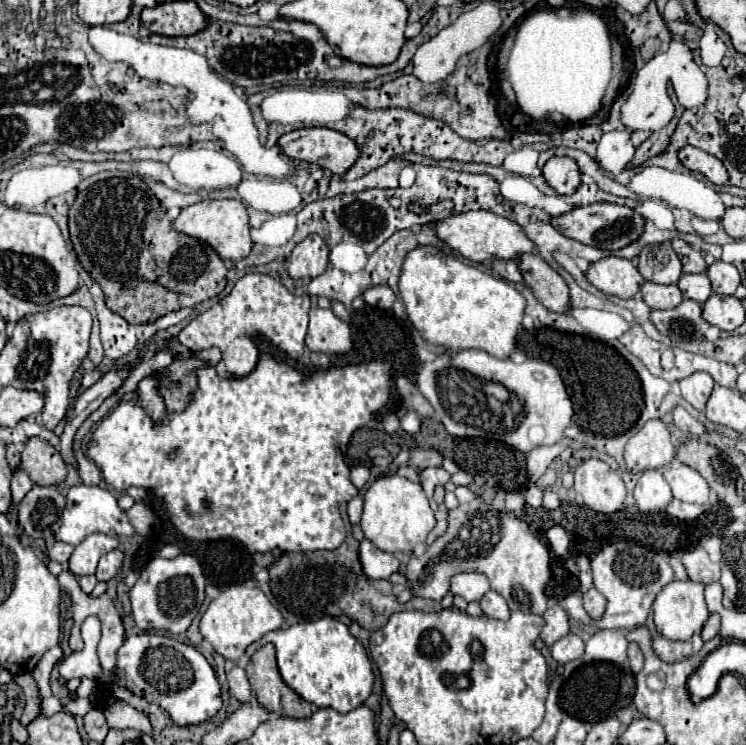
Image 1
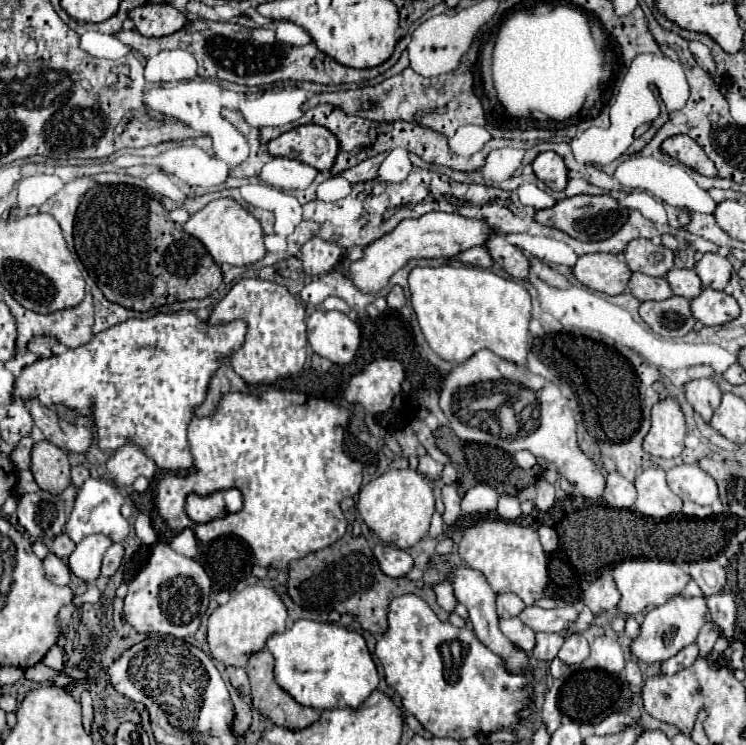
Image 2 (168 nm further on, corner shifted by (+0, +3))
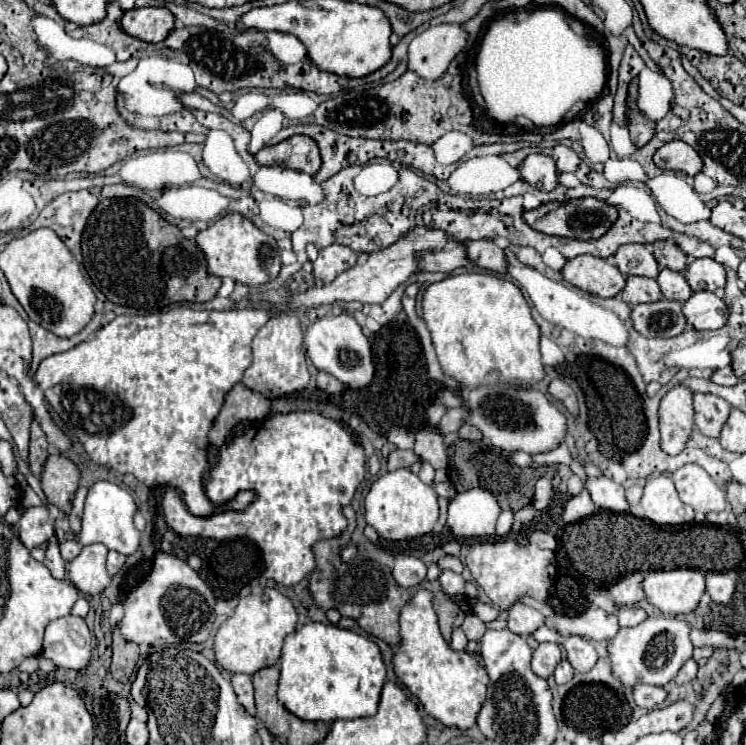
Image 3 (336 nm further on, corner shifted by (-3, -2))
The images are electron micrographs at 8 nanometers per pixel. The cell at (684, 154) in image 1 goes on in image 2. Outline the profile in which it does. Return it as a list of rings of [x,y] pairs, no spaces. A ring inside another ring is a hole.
[[[679,134],[671,136],[661,144],[661,152],[669,154],[671,158],[679,160],[687,168],[703,174],[703,176],[715,176],[715,164],[707,158],[703,148],[689,136]]]

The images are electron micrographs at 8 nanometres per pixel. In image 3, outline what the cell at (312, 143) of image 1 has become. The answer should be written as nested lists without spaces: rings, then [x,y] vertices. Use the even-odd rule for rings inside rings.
[[[294,135],[278,145],[264,147],[256,153],[256,161],[260,165],[282,165],[308,175],[316,175],[322,165],[318,143],[308,135]]]

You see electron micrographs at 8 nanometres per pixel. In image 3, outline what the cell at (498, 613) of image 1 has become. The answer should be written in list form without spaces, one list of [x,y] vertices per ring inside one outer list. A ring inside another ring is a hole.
[[[516,603],[508,611],[508,629],[516,635],[530,635],[544,625],[544,615],[524,603]]]

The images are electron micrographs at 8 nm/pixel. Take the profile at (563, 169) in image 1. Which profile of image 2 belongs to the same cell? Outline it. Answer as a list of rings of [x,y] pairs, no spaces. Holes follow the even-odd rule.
[[[541,152],[531,162],[533,174],[551,190],[563,190],[567,184],[567,166],[555,152]]]

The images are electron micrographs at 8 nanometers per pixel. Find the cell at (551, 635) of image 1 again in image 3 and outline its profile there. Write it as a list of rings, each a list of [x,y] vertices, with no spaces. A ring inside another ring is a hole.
[[[540,643],[536,649],[534,649],[534,655],[532,655],[532,671],[538,675],[538,677],[544,677],[548,679],[556,665],[560,663],[562,659],[562,649],[560,645],[556,643]]]

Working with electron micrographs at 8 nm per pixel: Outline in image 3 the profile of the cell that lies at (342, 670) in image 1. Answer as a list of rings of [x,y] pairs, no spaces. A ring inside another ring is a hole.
[[[306,623],[300,631],[294,631],[284,639],[284,647],[280,655],[278,699],[290,713],[294,713],[304,721],[356,719],[376,713],[384,679],[386,679],[386,667],[382,663],[380,649],[374,641],[350,629],[340,629],[336,625]]]

